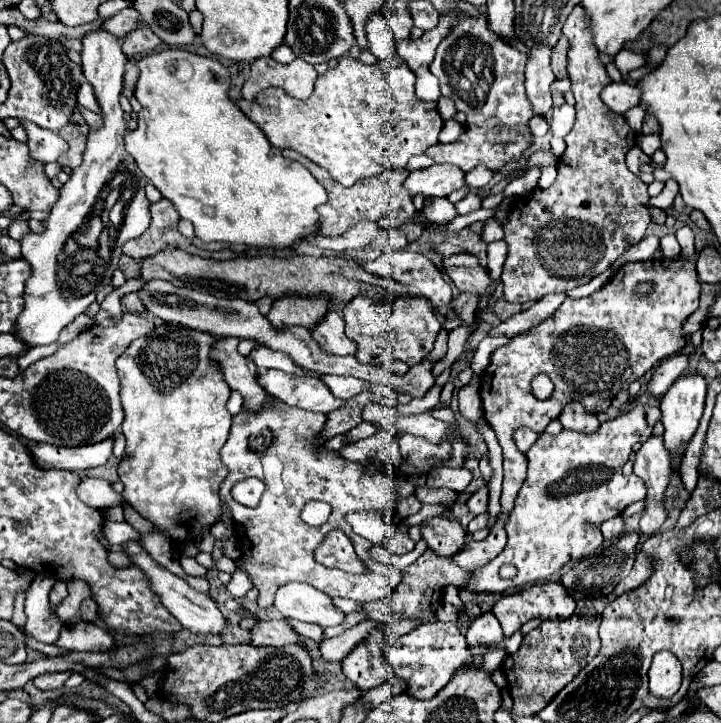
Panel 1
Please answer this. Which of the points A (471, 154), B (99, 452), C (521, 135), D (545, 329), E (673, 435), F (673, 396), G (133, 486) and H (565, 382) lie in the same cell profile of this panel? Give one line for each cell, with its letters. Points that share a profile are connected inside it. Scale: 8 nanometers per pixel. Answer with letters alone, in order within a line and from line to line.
A C
B
D H
E F
G

